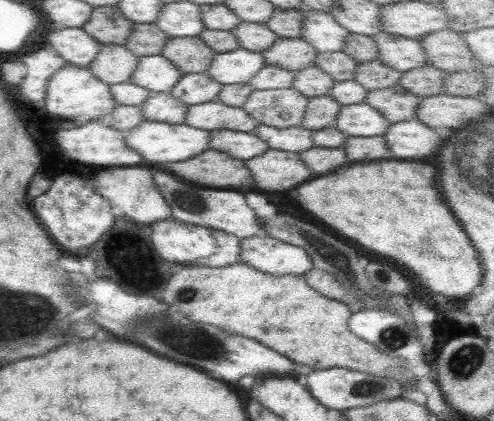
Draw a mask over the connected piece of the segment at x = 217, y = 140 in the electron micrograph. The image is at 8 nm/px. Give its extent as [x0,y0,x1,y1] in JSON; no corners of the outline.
[208,130,268,160]

